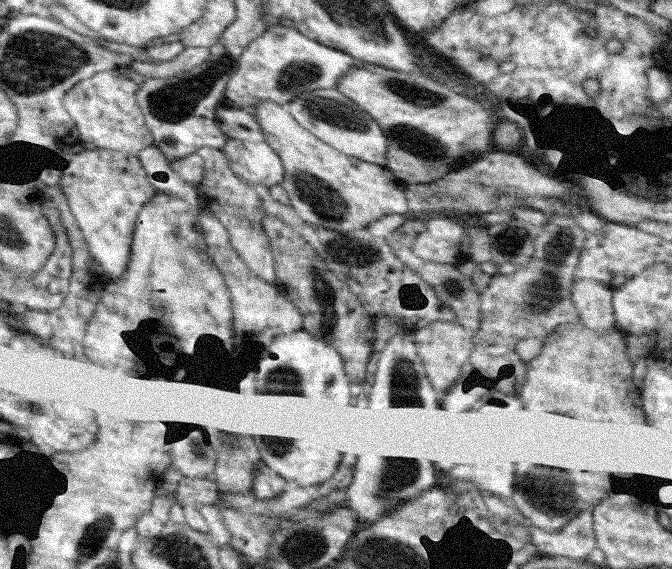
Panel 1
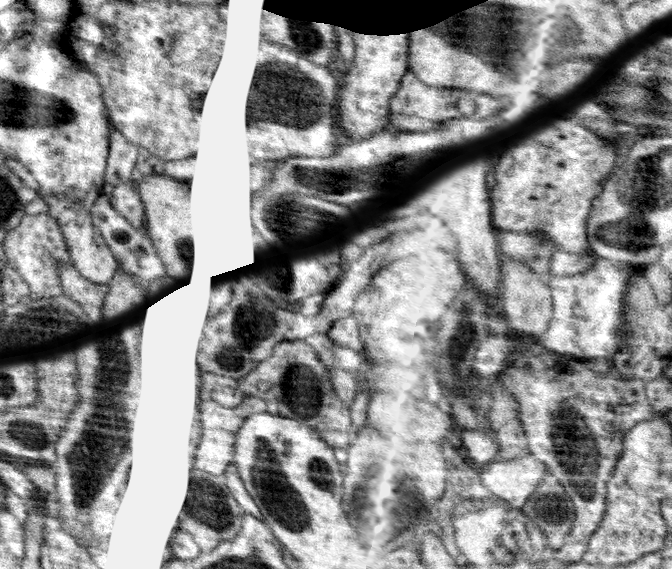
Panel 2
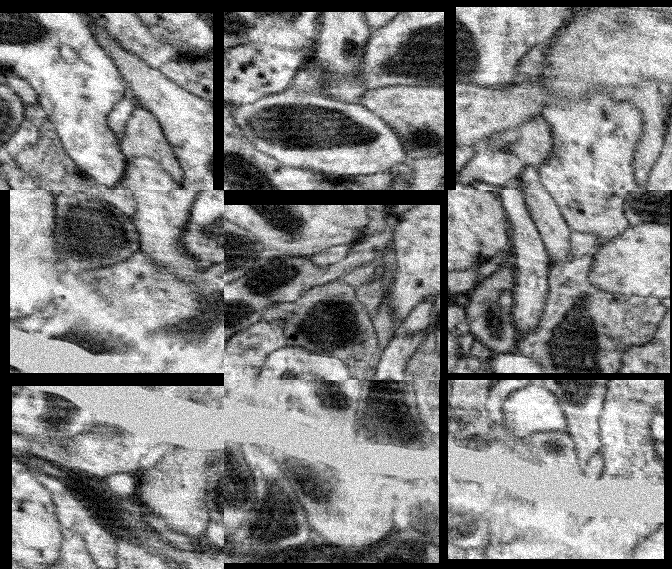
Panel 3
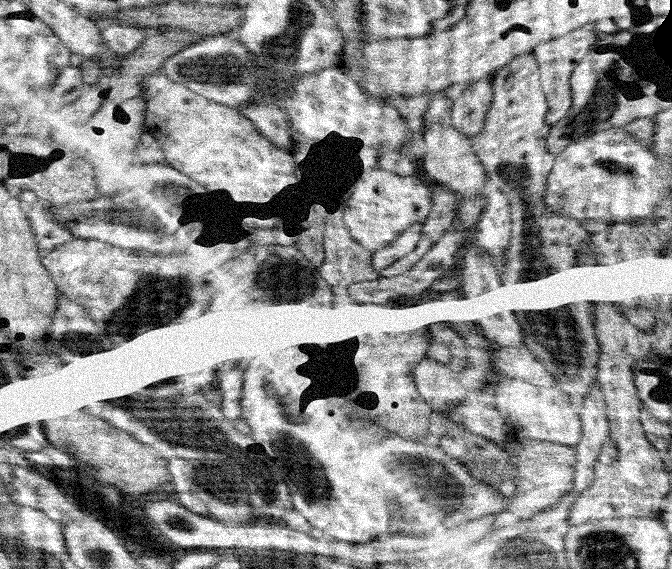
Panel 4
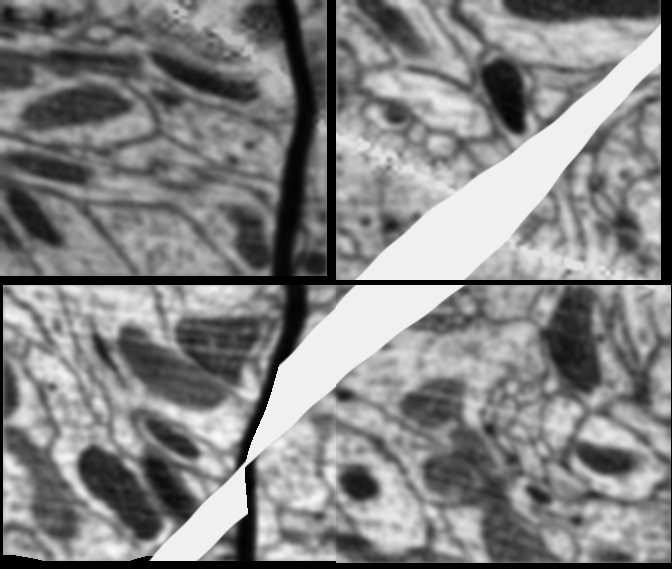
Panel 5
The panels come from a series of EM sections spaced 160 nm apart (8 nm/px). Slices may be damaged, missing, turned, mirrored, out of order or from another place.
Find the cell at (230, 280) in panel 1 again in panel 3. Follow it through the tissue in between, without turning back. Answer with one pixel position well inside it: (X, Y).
(240, 363)

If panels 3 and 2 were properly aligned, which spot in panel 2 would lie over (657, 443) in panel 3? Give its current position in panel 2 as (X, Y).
(659, 504)

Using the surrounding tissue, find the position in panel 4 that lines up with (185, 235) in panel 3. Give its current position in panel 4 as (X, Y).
(134, 218)

